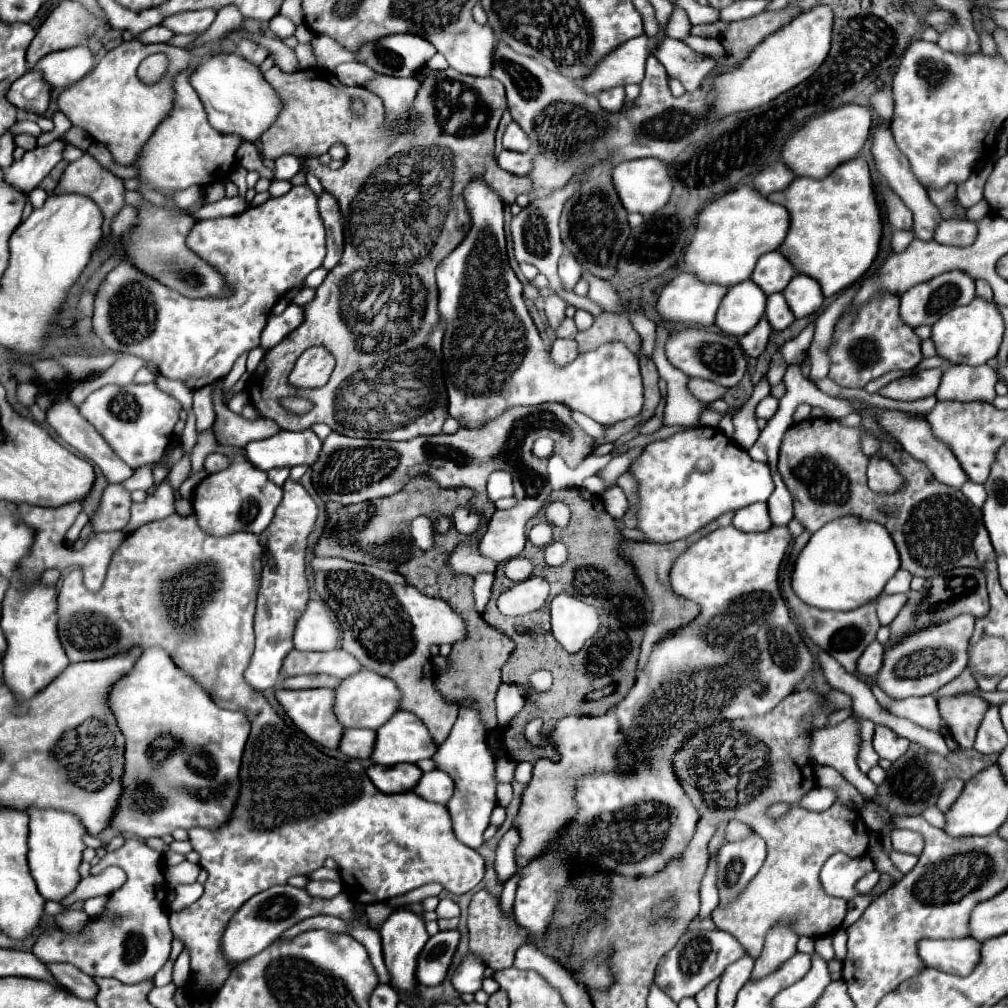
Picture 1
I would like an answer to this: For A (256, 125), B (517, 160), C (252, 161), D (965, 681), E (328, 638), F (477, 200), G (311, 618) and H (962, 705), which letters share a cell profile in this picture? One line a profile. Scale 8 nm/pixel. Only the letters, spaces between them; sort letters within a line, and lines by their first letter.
A
B
C
D
E G
F
H

